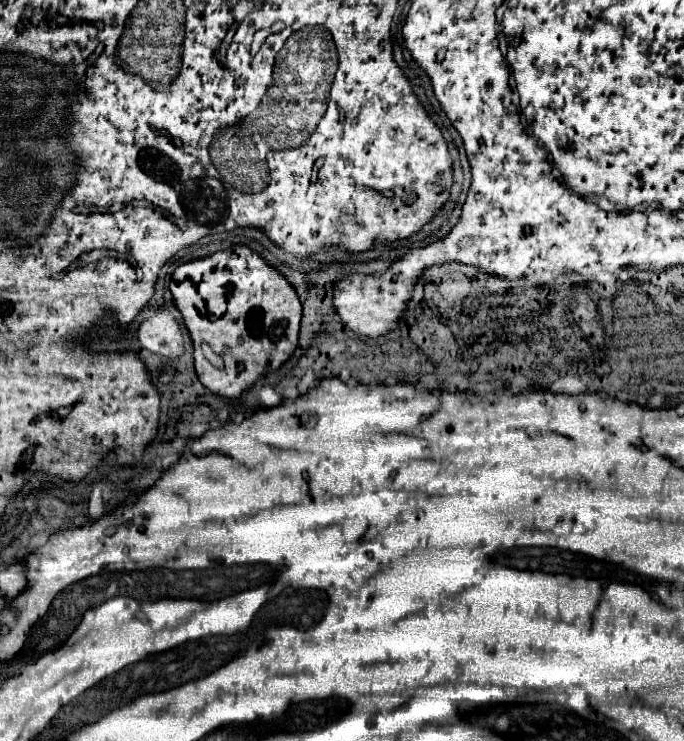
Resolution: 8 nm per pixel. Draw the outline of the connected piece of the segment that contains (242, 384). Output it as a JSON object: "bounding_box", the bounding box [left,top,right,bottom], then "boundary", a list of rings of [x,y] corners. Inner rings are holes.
{"bounding_box":[170,246,302,398],"boundary":[[[246,246],[178,266],[170,282],[170,292],[194,340],[198,378],[218,396],[240,398],[258,378],[268,376],[290,360],[298,346],[302,306],[294,288],[278,270],[270,268]],[[202,344],[208,344],[224,358],[224,370],[214,368],[204,358]]]}

